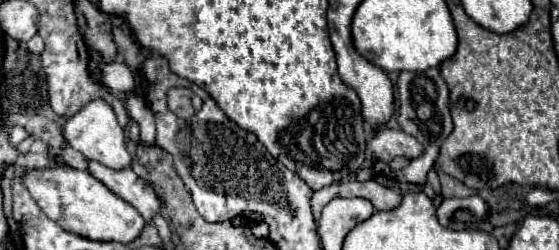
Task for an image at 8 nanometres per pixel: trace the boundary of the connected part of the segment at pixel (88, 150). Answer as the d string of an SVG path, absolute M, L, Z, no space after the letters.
M101 98L87 102L77 114L73 114L63 126L63 136L65 136L67 144L71 148L79 150L87 160L95 160L95 162L105 164L113 170L121 170L121 168L131 166L131 156L129 156L127 146L125 146L125 132L117 124L113 108Z

